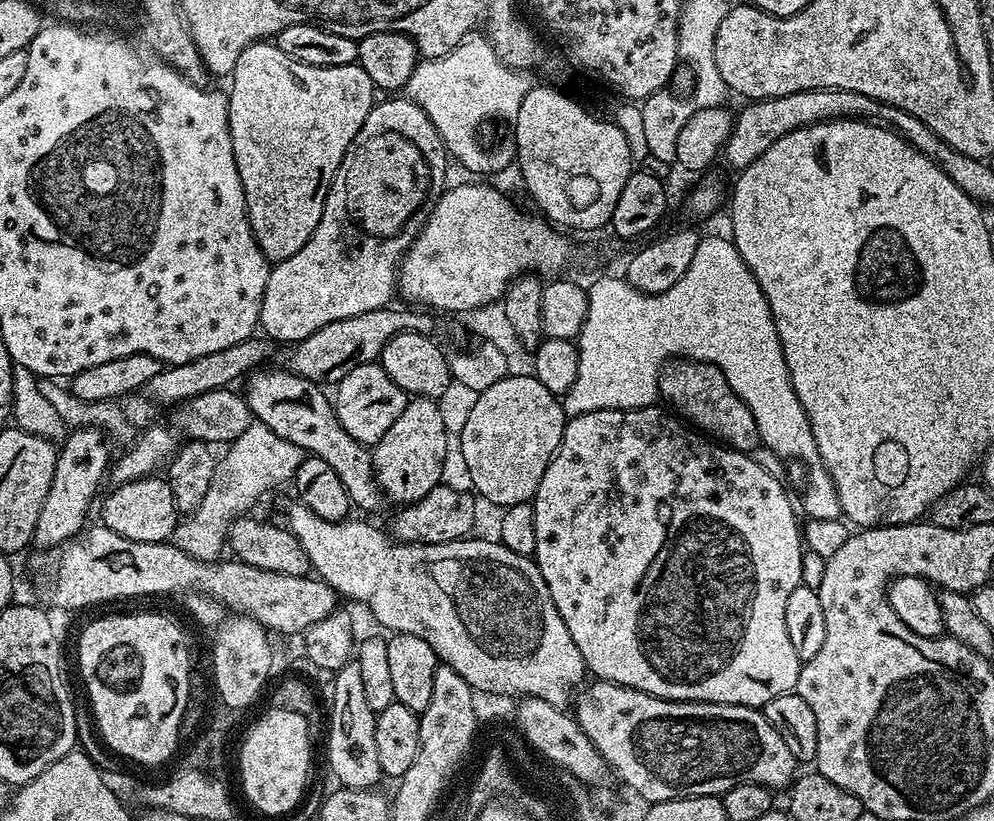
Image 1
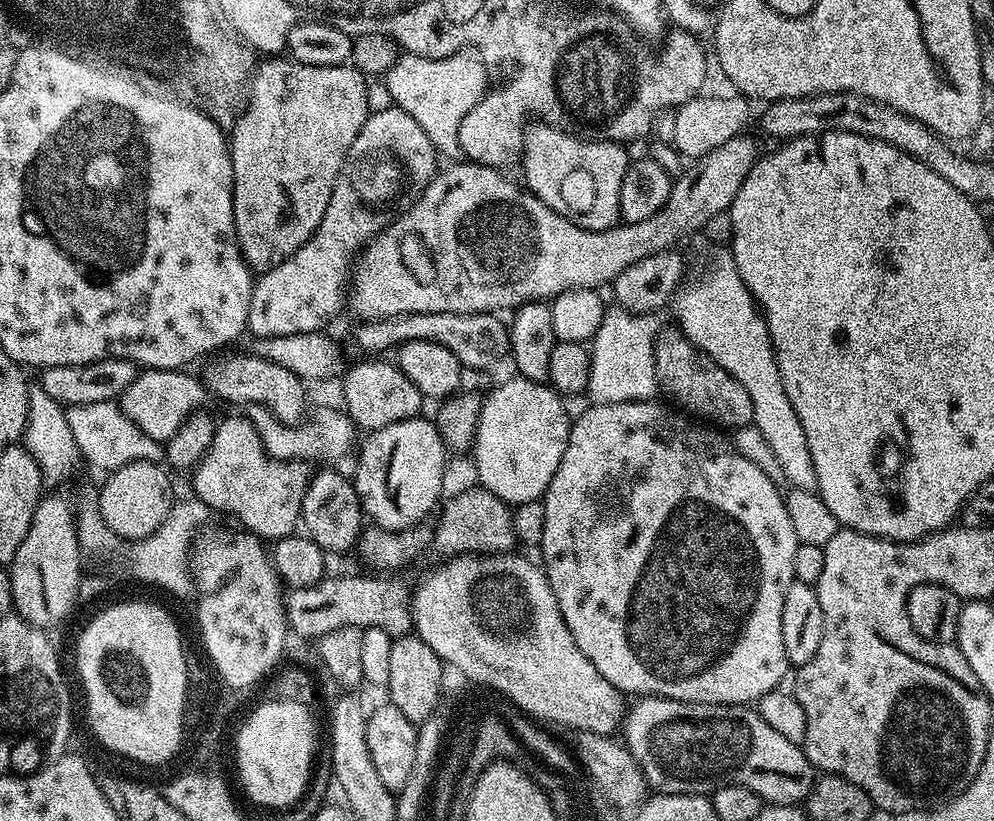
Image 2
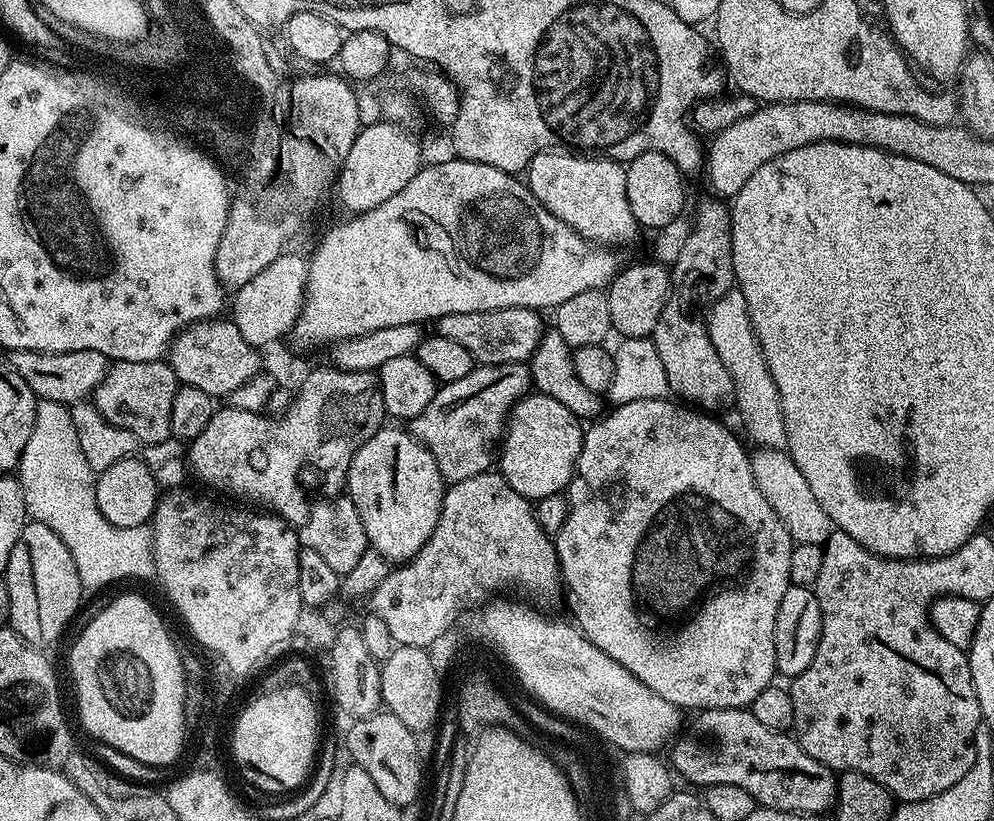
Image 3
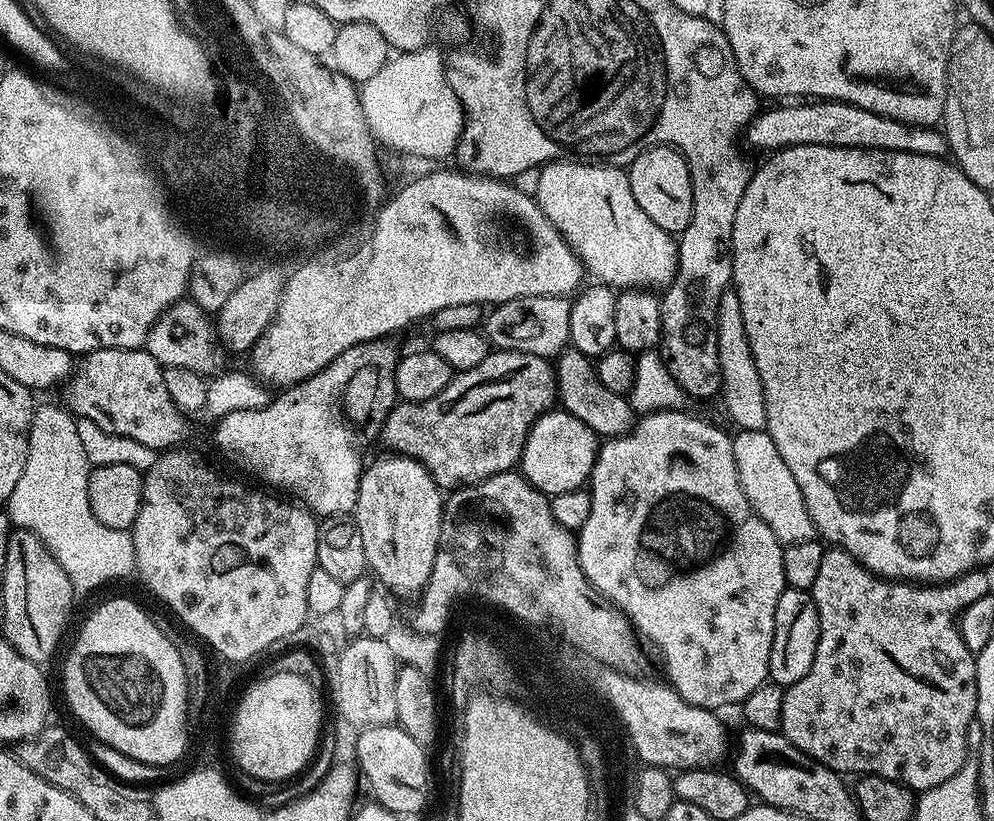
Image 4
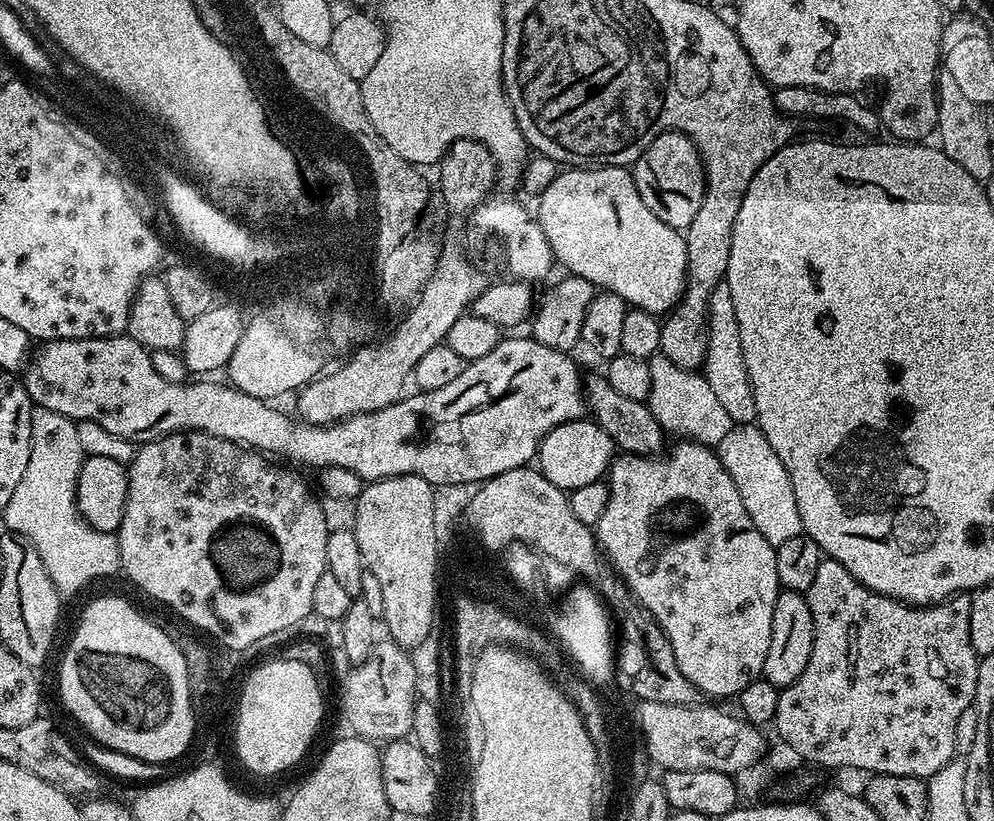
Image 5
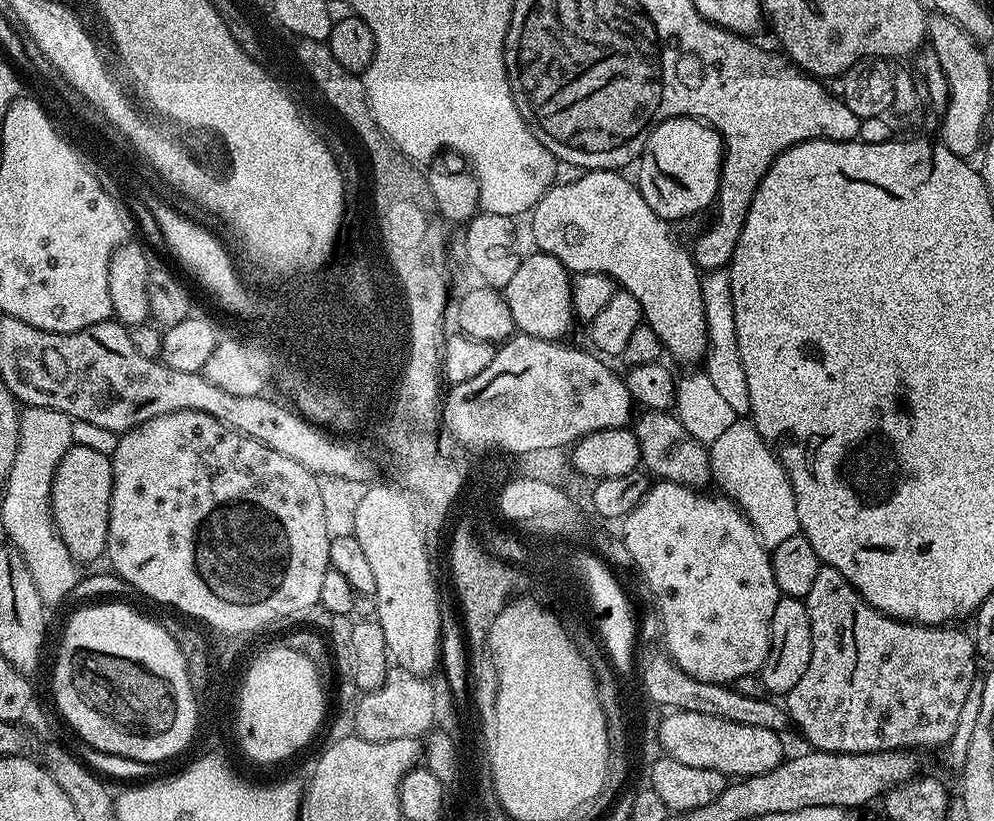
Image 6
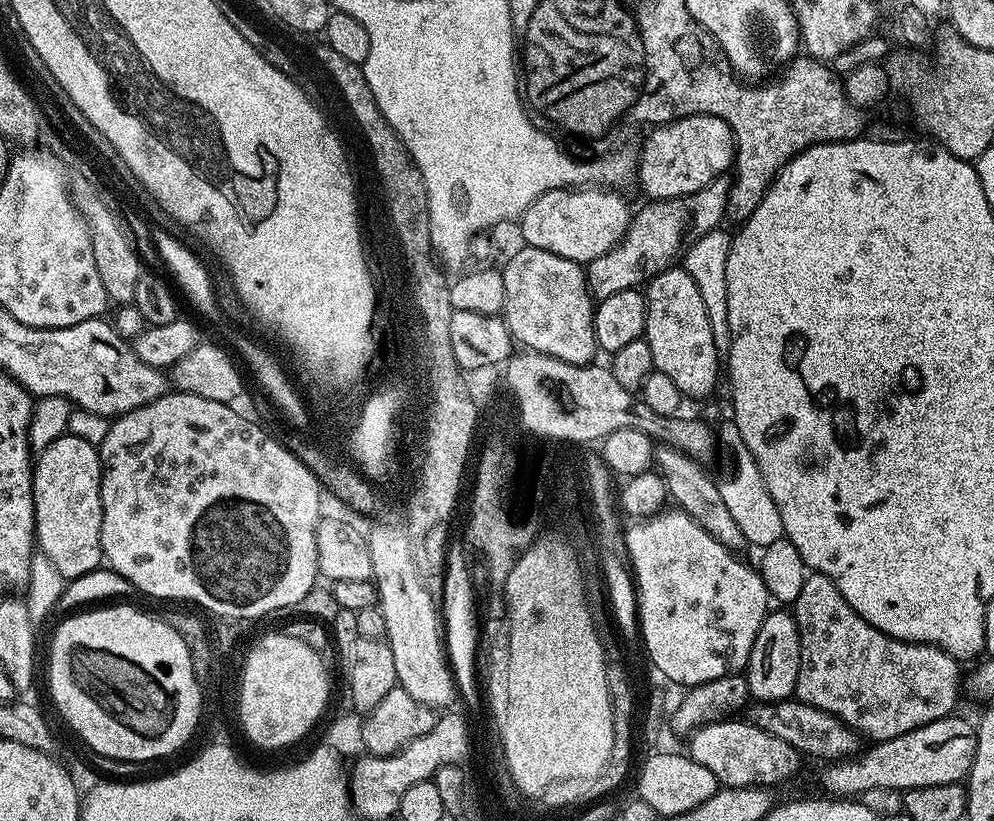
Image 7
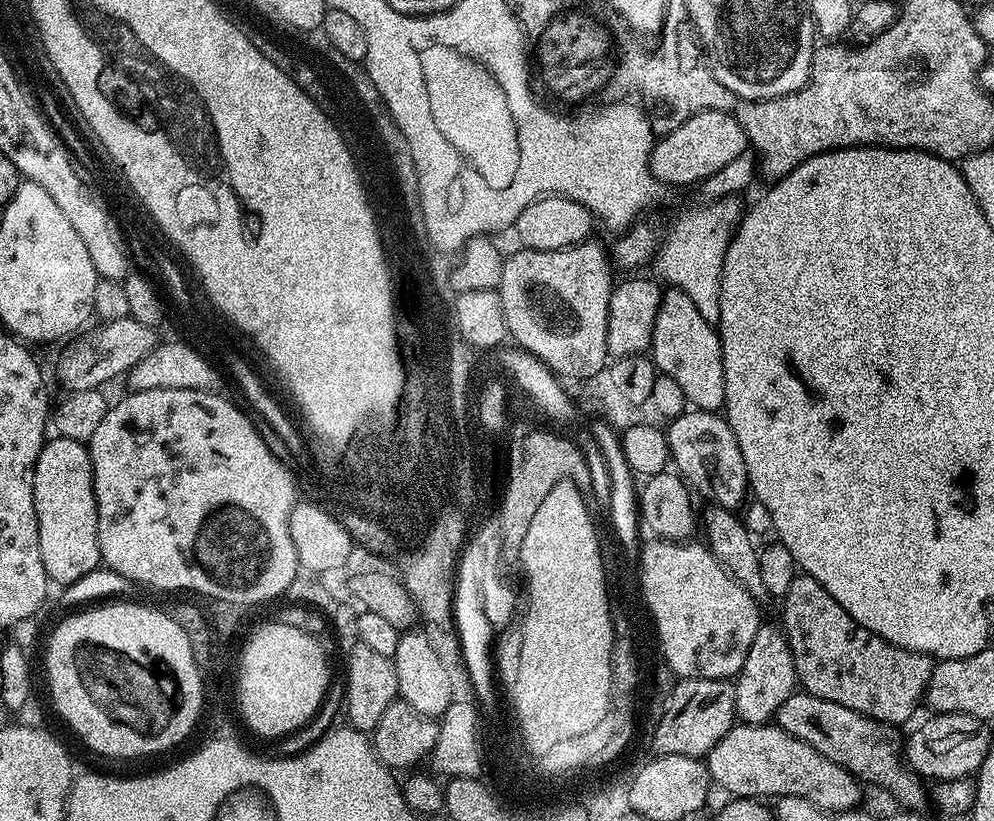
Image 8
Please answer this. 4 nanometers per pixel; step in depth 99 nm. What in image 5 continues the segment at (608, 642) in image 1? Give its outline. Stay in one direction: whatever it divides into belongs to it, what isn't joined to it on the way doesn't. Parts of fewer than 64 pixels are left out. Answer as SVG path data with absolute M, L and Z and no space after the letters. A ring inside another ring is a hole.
M688 438L681 439L679 442L681 444L676 444L673 448L671 445L663 454L651 456L620 454L613 459L611 469L606 476L608 486L606 510L602 510L602 518L598 518L594 526L596 542L600 545L608 563L616 569L629 590L635 594L636 599L660 623L664 635L668 637L670 646L674 650L674 658L678 658L678 670L682 670L682 674L686 674L686 678L690 678L690 682L705 697L732 696L736 698L739 697L743 688L750 686L750 682L761 679L766 654L770 650L774 606L782 591L776 569L776 550L758 532L758 527L754 526L746 506L743 505L738 486L723 468L717 453L711 447L695 443Z

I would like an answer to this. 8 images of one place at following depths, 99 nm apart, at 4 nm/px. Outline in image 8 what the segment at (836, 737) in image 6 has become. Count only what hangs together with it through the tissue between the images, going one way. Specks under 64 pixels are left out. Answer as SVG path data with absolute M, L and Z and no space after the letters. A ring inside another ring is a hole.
M798 574L794 582L790 582L790 590L786 590L782 604L782 631L788 638L796 679L803 691L838 702L838 706L850 706L850 710L858 710L858 714L866 714L883 724L901 726L915 714L916 707L922 704L928 691L934 667L933 657L894 646L874 634L869 625L854 622L854 618L846 614L842 605L813 576Z

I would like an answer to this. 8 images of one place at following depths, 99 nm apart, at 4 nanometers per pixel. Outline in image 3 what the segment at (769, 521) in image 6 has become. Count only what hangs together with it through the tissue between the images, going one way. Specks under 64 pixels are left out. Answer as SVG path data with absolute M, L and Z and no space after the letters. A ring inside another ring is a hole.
M760 448L755 452L750 459L751 472L754 474L756 485L759 488L759 492L766 498L771 508L786 526L789 534L791 534L793 543L822 546L829 538L829 534L832 531L832 523L826 512L822 510L822 506L818 505L818 500L814 497L814 492L810 490L810 486L807 485L802 472L794 466L791 457L781 449Z

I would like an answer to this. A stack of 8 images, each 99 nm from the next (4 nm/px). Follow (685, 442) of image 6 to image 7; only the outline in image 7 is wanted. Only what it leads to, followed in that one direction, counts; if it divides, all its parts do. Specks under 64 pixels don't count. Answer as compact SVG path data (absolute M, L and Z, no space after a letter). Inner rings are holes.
M667 442L661 443L655 449L654 464L660 477L664 480L665 486L668 487L671 503L679 511L690 514L708 534L714 534L714 538L718 538L718 542L722 542L722 546L726 546L731 552L743 553L746 541L742 529L734 522L733 515L729 513L717 478L712 477L704 469L707 467L690 454L683 452L681 448L676 448Z

